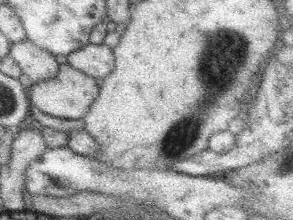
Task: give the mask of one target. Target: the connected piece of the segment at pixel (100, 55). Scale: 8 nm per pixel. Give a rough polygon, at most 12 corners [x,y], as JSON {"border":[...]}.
{"border":[[89,42],[68,63],[93,78],[115,68],[112,47]]}

